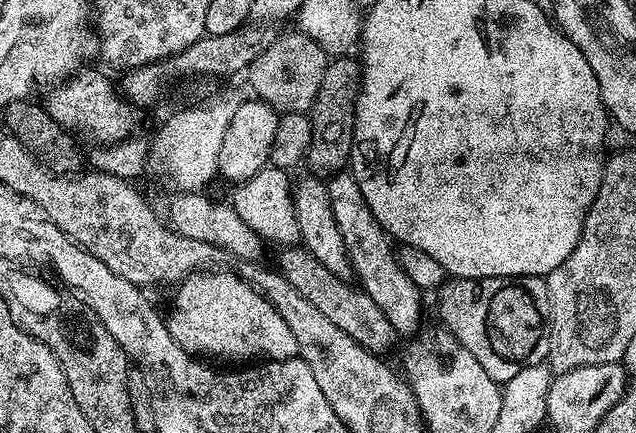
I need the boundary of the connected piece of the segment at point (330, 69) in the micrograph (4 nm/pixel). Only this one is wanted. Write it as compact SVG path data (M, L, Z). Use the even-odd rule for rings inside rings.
M335 56L328 61L321 88L317 88L315 102L309 111L311 143L305 166L316 178L326 180L334 174L344 173L351 160L351 145L355 139L355 105L359 99L359 85L363 83L363 67L353 59L351 56Z

